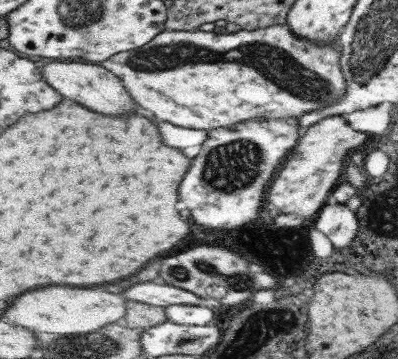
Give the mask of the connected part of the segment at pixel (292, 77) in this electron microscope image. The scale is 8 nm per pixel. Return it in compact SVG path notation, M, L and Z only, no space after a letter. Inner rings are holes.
M286 23L275 24L274 26L254 30L244 30L241 28L239 31L232 33L204 32L204 30L199 29L196 31L164 31L143 47L135 48L128 52L121 52L120 54L111 56L108 60L100 64L104 68L111 70L124 82L126 88L130 90L130 94L134 96L134 100L136 100L142 108L152 110L154 116L158 116L160 120L172 122L172 124L182 126L182 128L194 128L195 130L206 130L210 132L215 129L234 127L234 124L240 124L240 122L248 122L254 119L276 120L294 117L300 120L306 114L309 114L309 112L320 110L321 108L326 108L327 106L332 106L340 102L341 98L347 93L347 80L341 65L342 51L343 46L341 45L339 36L335 41L321 45L320 43L303 39L290 28L288 23Z

